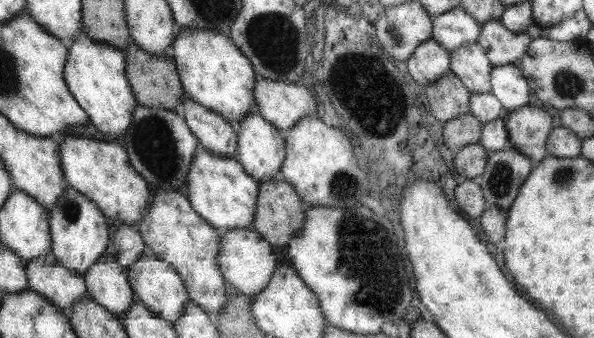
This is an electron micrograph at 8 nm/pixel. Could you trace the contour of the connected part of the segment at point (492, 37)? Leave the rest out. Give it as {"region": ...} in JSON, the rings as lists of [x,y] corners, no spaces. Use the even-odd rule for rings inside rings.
{"region":[[[489,20],[480,26],[477,43],[492,66],[514,64],[525,55],[531,37],[525,33],[508,31],[500,20]]]}

